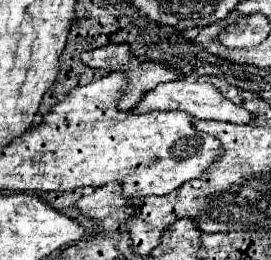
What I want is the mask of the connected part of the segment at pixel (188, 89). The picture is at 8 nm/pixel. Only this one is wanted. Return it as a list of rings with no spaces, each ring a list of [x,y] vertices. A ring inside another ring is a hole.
[[[187,78],[159,84],[151,92],[147,92],[147,96],[143,96],[143,100],[135,108],[131,108],[131,112],[135,112],[135,114],[147,114],[147,112],[155,112],[155,110],[181,110],[199,120],[221,120],[221,122],[231,122],[231,124],[249,124],[253,120],[251,112],[229,102],[211,84],[207,84],[207,82],[201,84],[197,80],[187,80]]]

